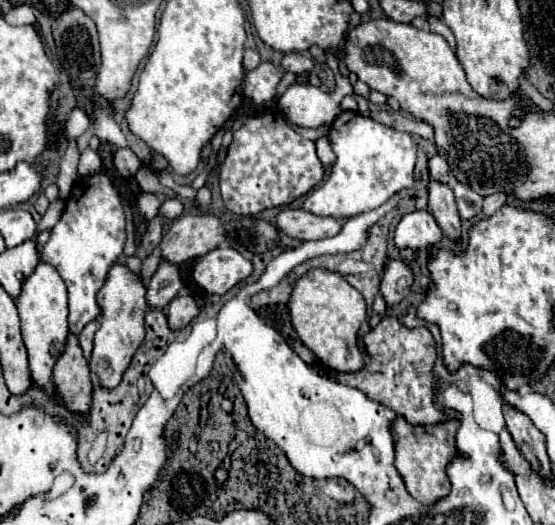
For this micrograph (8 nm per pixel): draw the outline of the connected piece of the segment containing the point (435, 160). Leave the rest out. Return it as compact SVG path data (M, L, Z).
M432 156L428 160L428 168L430 168L430 178L436 180L436 182L442 182L442 184L448 184L450 182L450 172L448 172L448 162L442 158L442 156Z

